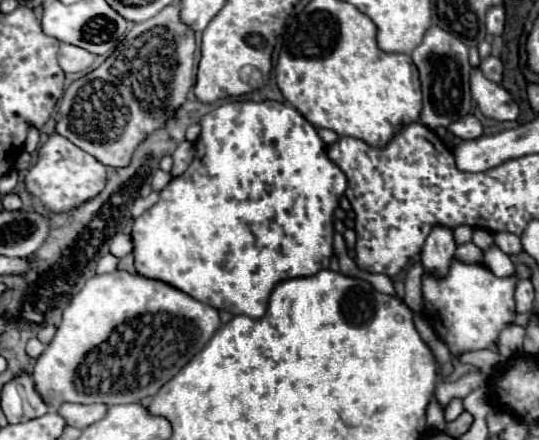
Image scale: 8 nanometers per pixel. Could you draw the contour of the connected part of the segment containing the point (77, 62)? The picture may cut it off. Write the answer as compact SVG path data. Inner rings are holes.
M61 44L59 48L59 66L63 72L85 72L93 64L95 56L85 48L73 44Z

